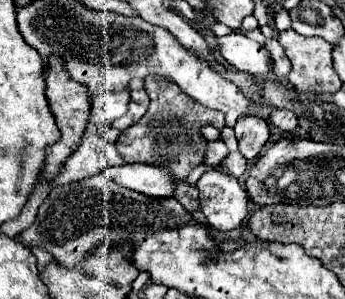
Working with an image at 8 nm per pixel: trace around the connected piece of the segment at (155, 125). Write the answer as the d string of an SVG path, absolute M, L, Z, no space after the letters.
M146 76L144 78L144 88L150 96L150 108L148 112L130 128L122 130L118 138L118 152L122 154L124 162L142 162L142 164L152 164L160 168L168 168L174 178L178 180L176 184L176 200L188 210L198 210L198 190L190 188L184 178L190 174L190 170L198 164L202 164L202 154L206 150L206 140L200 136L200 128L206 124L216 126L218 130L224 128L224 116L218 110L206 108L186 96L178 84L172 80L166 80L164 76Z

